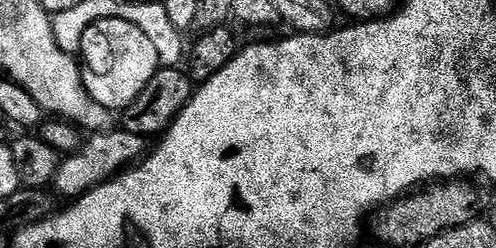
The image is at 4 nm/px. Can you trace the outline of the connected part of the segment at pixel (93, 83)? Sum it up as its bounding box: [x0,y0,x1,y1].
[81,17,161,111]

